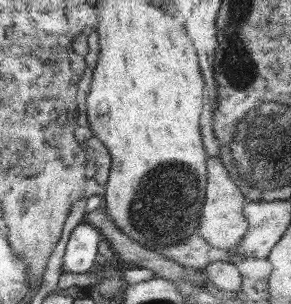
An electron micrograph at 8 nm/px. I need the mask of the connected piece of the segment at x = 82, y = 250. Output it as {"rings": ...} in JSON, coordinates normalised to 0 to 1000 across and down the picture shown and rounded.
{"rings":[[[275,730],[244,760],[213,842],[210,888],[234,898],[296,898],[316,878],[337,806],[337,757]]]}

